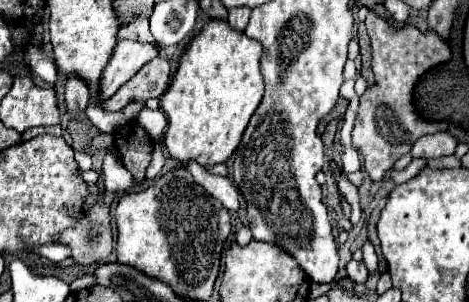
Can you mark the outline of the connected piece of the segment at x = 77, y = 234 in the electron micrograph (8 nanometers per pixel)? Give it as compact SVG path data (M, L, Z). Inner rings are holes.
M106 194L102 202L84 210L82 222L68 228L56 240L72 248L72 258L76 264L102 262L112 252L112 232L110 232L110 202L114 194Z

